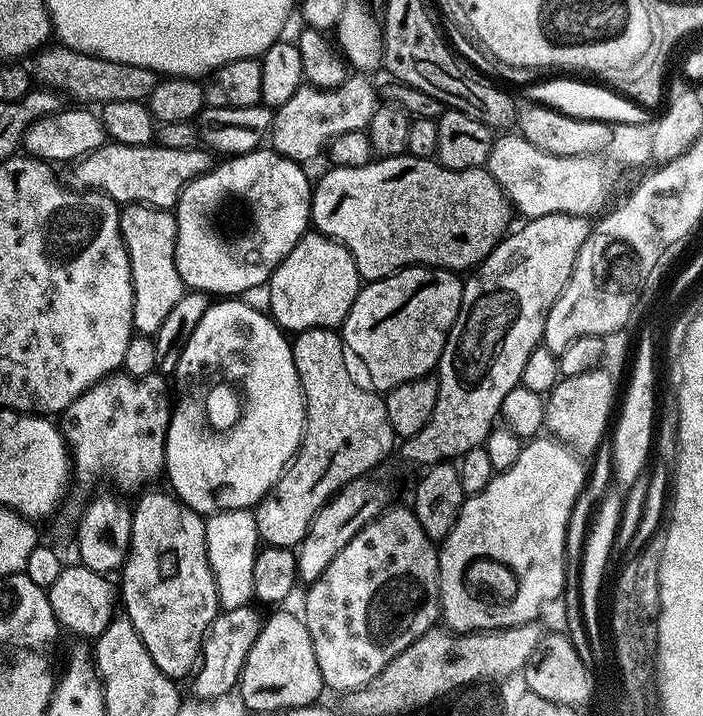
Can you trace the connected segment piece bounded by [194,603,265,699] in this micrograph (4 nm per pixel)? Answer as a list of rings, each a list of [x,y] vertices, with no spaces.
[[[247,603],[229,612],[221,611],[208,629],[208,634],[204,638],[202,659],[194,673],[194,692],[197,697],[212,699],[237,687],[240,672],[244,669],[244,663],[250,654],[250,646],[254,646],[265,621],[265,617],[260,616],[261,609],[252,607],[251,603]]]

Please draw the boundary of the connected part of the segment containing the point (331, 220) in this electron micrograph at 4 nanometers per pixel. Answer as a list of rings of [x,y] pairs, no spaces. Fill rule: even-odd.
[[[401,154],[373,159],[360,168],[338,168],[332,166],[329,169],[329,172],[320,181],[318,179],[315,181],[312,189],[312,219],[310,224],[315,231],[321,232],[322,235],[330,237],[331,240],[337,240],[338,243],[343,244],[346,251],[354,258],[360,279],[364,282],[381,280],[387,276],[393,276],[401,268],[411,268],[413,266],[446,268],[449,270],[461,270],[460,268],[475,269],[494,251],[497,244],[504,239],[509,231],[508,223],[512,220],[512,212],[514,216],[514,208],[510,203],[508,193],[501,188],[499,182],[484,168],[450,170],[442,167],[439,162],[432,158]]]

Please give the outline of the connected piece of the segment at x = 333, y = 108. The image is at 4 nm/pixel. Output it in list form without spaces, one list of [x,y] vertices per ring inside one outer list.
[[[352,74],[342,86],[319,89],[302,86],[294,94],[294,98],[282,102],[280,108],[272,114],[270,129],[270,148],[287,160],[305,162],[323,153],[329,141],[338,134],[346,134],[350,130],[364,130],[372,123],[372,116],[378,107],[376,92],[367,84],[361,75]]]

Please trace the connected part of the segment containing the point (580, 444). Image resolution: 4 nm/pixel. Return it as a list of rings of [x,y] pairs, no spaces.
[[[593,371],[557,380],[544,401],[544,428],[552,431],[549,433],[576,456],[591,457],[609,431],[614,416],[612,399],[616,396],[615,386],[614,379],[609,375],[597,375]]]

